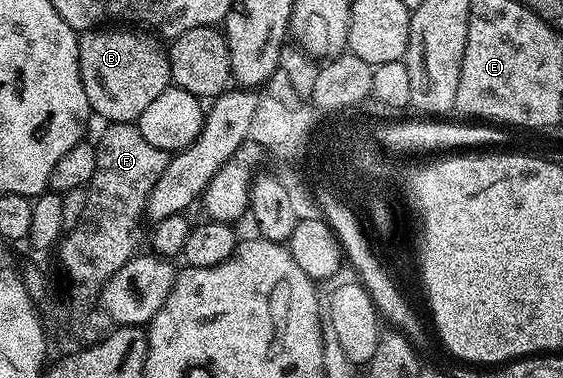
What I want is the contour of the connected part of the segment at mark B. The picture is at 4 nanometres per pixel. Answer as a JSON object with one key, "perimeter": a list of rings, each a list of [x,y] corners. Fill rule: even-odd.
{"perimeter":[[[107,26],[90,29],[78,39],[80,76],[90,111],[109,124],[134,123],[148,103],[157,98],[171,82],[168,51],[162,41],[147,32],[142,33],[140,39],[133,32],[136,31],[121,26]]]}

